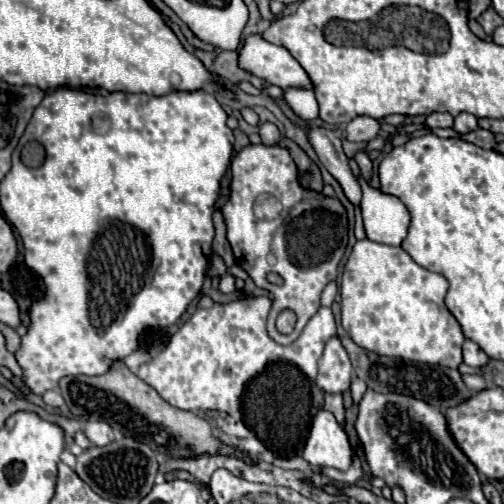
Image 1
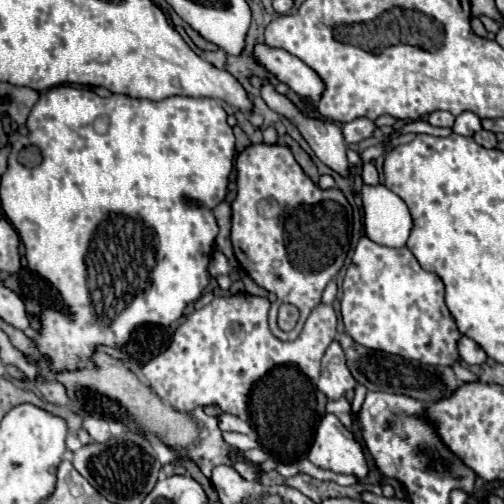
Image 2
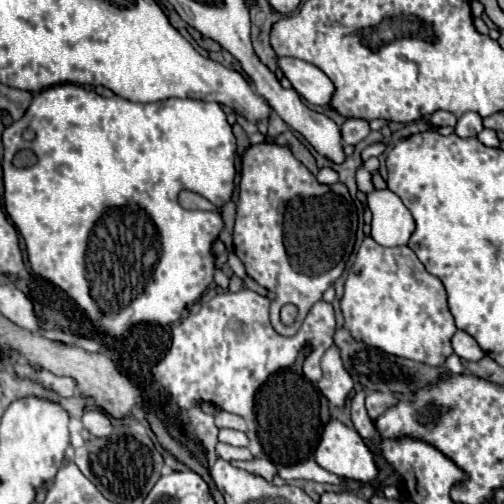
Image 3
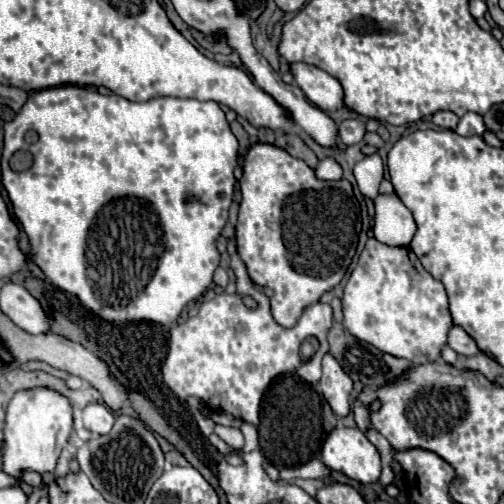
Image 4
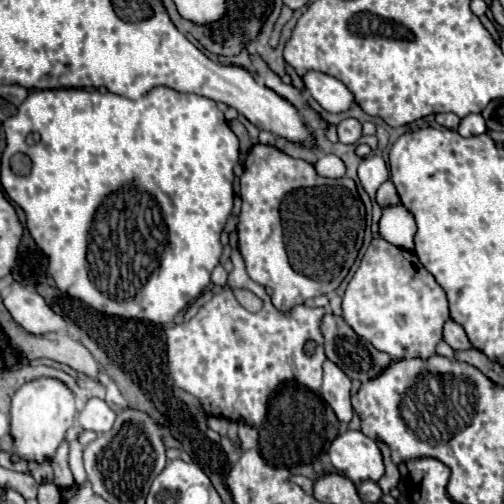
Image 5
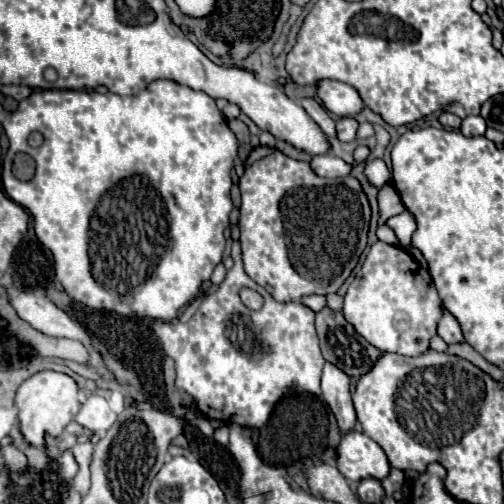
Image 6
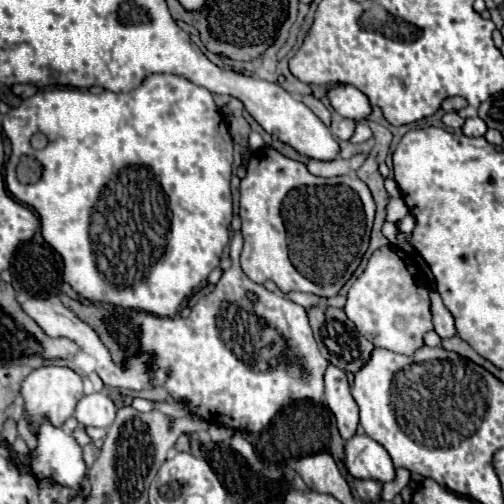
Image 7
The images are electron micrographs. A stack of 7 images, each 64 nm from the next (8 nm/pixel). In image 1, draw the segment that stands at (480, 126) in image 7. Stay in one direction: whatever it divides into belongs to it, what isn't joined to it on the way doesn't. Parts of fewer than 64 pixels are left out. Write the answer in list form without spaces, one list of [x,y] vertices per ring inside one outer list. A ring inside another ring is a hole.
[[[462,112],[454,118],[454,130],[460,132],[460,134],[466,134],[466,132],[472,132],[478,128],[478,118],[468,114],[468,112]]]

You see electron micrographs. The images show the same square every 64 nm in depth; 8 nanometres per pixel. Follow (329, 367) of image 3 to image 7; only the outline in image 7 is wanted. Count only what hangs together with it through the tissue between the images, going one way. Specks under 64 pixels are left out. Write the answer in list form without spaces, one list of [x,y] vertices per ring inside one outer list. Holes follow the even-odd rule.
[[[326,368],[324,374],[324,400],[336,416],[338,430],[344,440],[352,438],[358,428],[358,404],[350,394],[350,384],[340,368]]]

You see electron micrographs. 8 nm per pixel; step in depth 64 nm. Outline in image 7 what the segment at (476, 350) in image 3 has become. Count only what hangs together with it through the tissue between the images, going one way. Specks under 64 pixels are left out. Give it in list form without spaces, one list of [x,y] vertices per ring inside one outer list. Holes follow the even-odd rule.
[[[432,288],[432,320],[434,320],[434,330],[438,332],[440,338],[452,338],[452,336],[456,336],[454,318],[446,310],[446,306],[442,304],[442,300],[440,300],[440,296],[436,294],[434,288]]]

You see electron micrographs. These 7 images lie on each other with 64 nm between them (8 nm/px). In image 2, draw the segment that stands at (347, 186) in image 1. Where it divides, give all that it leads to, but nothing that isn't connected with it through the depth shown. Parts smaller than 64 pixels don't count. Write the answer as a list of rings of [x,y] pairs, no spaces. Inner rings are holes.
[[[264,86],[260,96],[274,112],[284,114],[302,132],[302,136],[306,138],[320,162],[338,172],[342,178],[350,174],[346,160],[346,142],[342,138],[342,130],[338,124],[316,120],[308,114],[302,114],[286,96],[278,94],[272,86]]]

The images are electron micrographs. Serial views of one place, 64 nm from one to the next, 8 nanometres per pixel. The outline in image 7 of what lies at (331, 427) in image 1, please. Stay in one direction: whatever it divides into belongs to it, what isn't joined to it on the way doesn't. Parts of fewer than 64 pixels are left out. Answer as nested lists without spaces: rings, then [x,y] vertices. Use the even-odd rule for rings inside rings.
[[[356,434],[346,440],[344,466],[352,478],[372,478],[378,482],[390,482],[394,478],[394,466],[388,452],[366,434]]]

